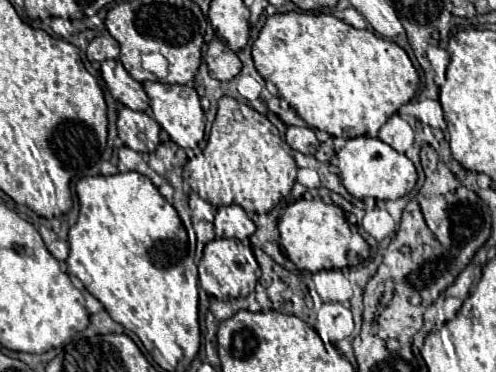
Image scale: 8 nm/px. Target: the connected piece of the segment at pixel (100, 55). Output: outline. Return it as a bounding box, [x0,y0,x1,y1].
[87,34,119,62]

